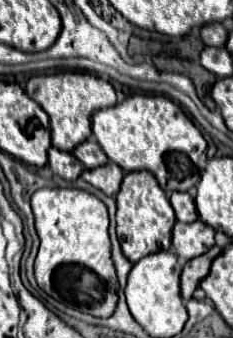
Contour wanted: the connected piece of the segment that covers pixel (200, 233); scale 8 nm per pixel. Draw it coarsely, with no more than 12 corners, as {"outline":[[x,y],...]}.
{"outline":[[175,222],[171,250],[181,260],[205,254],[215,230]]}

